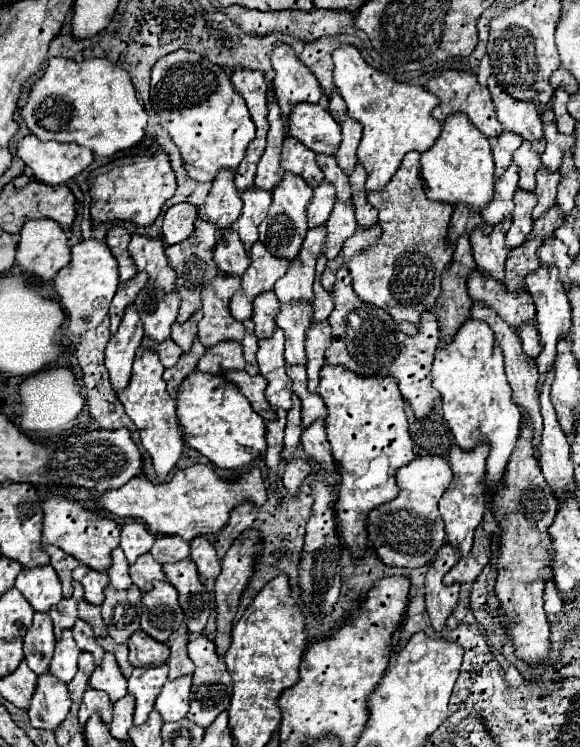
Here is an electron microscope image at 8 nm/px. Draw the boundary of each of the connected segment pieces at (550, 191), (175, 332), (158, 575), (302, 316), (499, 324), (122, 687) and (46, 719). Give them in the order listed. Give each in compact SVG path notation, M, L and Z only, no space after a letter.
M544 168L538 170L536 174L536 198L538 198L538 204L534 206L534 212L532 212L532 220L538 220L546 210L550 210L554 204L556 204L556 186L560 182L560 174L558 172L548 172Z
M198 310L196 314L192 314L192 318L188 320L188 322L184 322L184 324L174 324L172 326L172 340L182 348L182 352L188 352L190 350L190 346L192 346L192 342L198 338L198 320L202 318L202 312Z
M144 554L138 558L136 564L130 566L130 578L146 594L154 588L152 582L154 580L166 580L166 574L162 572L162 566L150 554Z
M296 302L284 304L280 308L280 318L276 318L276 326L284 330L286 336L286 364L300 364L306 366L306 332L312 326L312 304Z
M474 304L472 306L472 318L474 320L482 320L486 322L494 334L496 334L496 342L502 348L504 354L504 362L506 362L506 376L508 376L508 384L512 388L512 400L516 402L516 406L522 412L524 420L530 420L532 426L542 426L542 416L540 416L540 402L538 402L538 392L536 392L536 382L538 382L538 370L536 364L532 362L532 358L528 358L520 346L520 336L516 334L516 330L512 330L510 326L504 324L504 320L500 320L500 316L496 312L492 312L488 306L482 304Z
M106 654L102 664L96 666L96 670L90 676L90 686L106 692L112 702L126 696L126 678L122 676L116 658L112 654Z
M46 672L38 676L38 686L30 700L30 724L42 730L56 730L68 716L70 704L66 686Z

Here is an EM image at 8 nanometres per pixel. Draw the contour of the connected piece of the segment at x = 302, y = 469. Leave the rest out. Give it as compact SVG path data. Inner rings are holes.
M302 458L290 460L290 462L286 464L286 474L284 474L284 486L288 488L288 492L290 492L290 494L296 494L296 490L298 490L300 484L302 484L302 480L304 480L306 474L310 474L310 472L312 472L312 466L310 466L306 460L302 460Z

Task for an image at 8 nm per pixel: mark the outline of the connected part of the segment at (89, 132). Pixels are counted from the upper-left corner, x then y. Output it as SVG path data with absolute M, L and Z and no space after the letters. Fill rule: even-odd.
M50 58L44 76L32 86L20 114L40 140L76 142L90 148L96 156L126 152L142 142L146 134L146 112L136 98L128 72L106 58L84 62Z

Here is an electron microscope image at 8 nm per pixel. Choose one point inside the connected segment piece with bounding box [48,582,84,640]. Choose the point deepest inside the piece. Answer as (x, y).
(64, 614)

